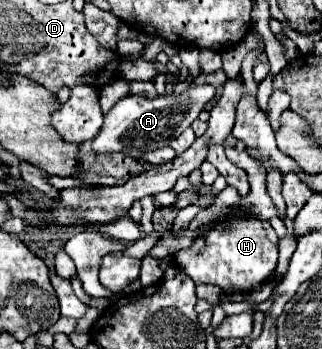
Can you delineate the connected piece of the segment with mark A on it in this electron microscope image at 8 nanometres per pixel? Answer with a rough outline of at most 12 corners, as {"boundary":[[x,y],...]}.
{"boundary":[[213,85],[147,99],[105,115],[95,155],[141,159],[167,147],[213,99]]}

